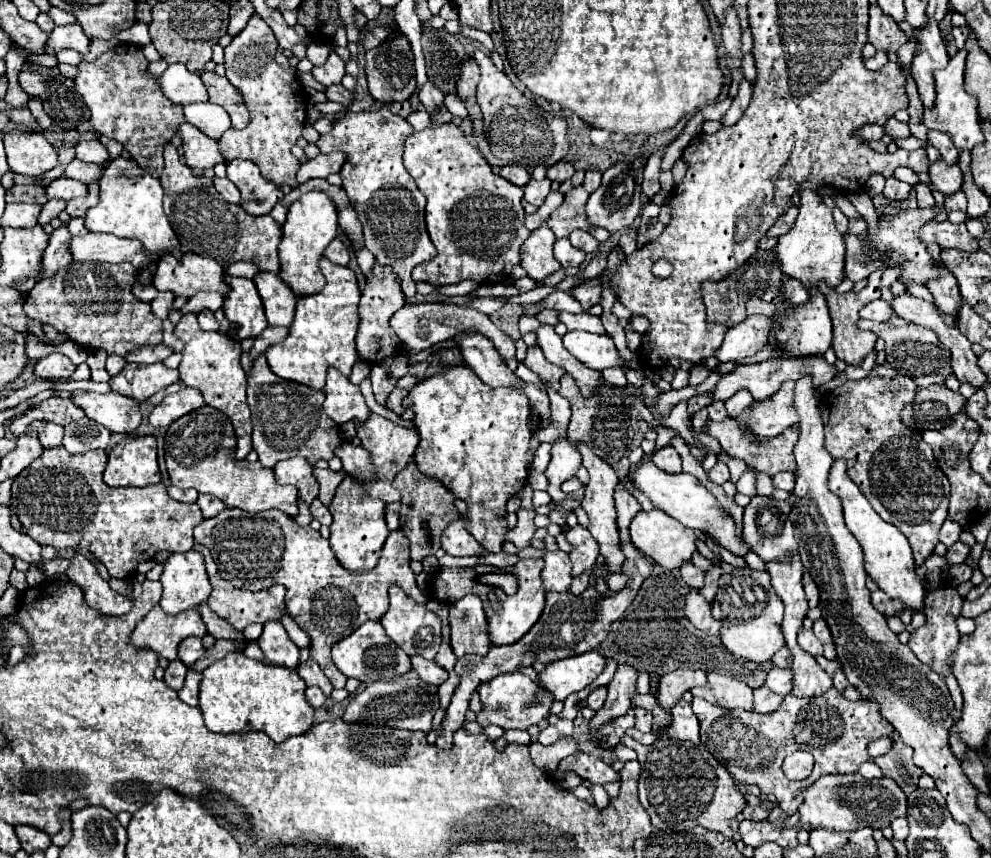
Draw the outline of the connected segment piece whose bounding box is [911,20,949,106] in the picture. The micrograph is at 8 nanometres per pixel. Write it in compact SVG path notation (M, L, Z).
M937 22L925 24L923 28L913 28L911 34L917 40L917 52L911 62L911 76L917 82L919 96L925 106L931 106L935 100L935 80L933 80L933 70L935 68L945 68L949 62L945 44L939 34Z

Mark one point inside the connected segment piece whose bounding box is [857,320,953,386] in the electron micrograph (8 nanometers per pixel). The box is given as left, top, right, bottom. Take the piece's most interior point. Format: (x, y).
(912, 350)

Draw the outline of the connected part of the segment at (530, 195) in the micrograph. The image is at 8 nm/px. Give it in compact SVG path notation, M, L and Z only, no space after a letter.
M531 178L529 184L525 186L525 200L529 204L533 204L533 206L541 206L543 200L545 200L545 196L549 194L549 190L551 190L551 182L547 178L545 180Z

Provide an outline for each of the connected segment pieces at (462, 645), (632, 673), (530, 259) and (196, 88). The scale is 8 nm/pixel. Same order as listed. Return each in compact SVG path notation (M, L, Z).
M467 594L449 606L451 646L457 658L465 654L487 654L491 640L487 636L487 620L479 596Z
M619 664L615 678L607 684L607 700L601 710L595 712L591 718L591 730L601 726L603 722L609 722L621 714L625 714L631 708L631 696L635 694L635 680L637 680L637 670L631 666Z
M543 222L521 246L521 266L535 282L541 282L545 276L561 268L561 264L553 256L553 242L555 234Z
M179 62L167 66L167 70L159 76L159 84L161 84L163 94L179 106L207 100L207 90L205 90L199 74L189 72Z

